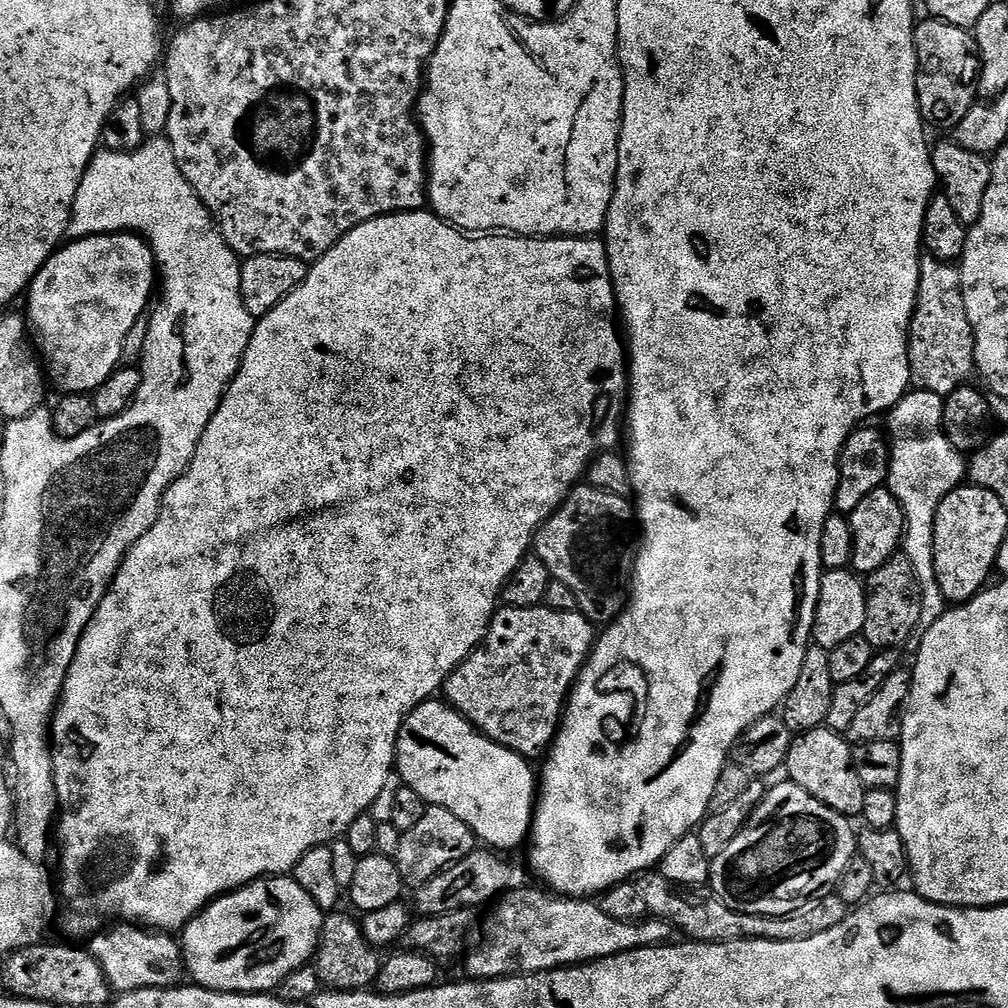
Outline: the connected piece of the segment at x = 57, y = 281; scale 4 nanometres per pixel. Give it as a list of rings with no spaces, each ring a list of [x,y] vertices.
[[[128,230],[89,234],[81,240],[65,243],[53,252],[27,289],[26,319],[38,337],[38,344],[46,361],[47,375],[56,379],[61,393],[95,393],[102,386],[102,382],[106,382],[106,378],[110,378],[121,367],[125,359],[126,334],[130,334],[145,319],[153,303],[152,287],[155,284],[157,287],[158,265],[151,245],[144,236]]]

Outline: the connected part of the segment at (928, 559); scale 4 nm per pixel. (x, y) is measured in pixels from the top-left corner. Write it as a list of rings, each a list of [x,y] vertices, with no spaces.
[[[911,389],[887,415],[890,455],[886,486],[903,508],[905,531],[901,544],[903,555],[910,558],[919,579],[922,612],[918,626],[904,645],[905,653],[914,656],[922,646],[922,638],[931,626],[944,616],[948,601],[941,591],[934,564],[934,519],[942,499],[959,487],[967,475],[967,459],[950,442],[944,430],[945,397],[932,391]]]

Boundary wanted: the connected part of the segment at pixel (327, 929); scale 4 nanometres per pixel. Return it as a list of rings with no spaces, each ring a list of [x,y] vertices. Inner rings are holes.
[[[332,910],[324,917],[320,947],[314,957],[314,967],[320,973],[321,985],[341,992],[368,990],[380,977],[382,956],[364,933],[363,923],[345,910]]]

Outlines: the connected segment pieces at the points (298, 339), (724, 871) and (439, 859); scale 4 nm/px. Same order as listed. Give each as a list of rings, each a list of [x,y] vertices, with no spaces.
[[[417,210],[392,212],[388,216],[362,222],[319,257],[309,267],[308,277],[287,298],[278,302],[274,310],[257,319],[250,346],[242,358],[240,373],[232,379],[214,418],[210,418],[210,426],[206,426],[191,464],[166,490],[164,503],[160,506],[160,517],[154,526],[150,526],[150,530],[146,530],[146,534],[142,534],[142,538],[138,538],[138,542],[134,542],[132,549],[125,554],[112,579],[111,588],[102,598],[94,618],[90,618],[74,654],[64,690],[60,693],[60,702],[56,705],[52,727],[54,756],[58,761],[56,772],[62,781],[63,795],[64,792],[68,795],[68,813],[64,816],[64,829],[60,832],[64,839],[60,884],[58,880],[65,930],[72,936],[92,938],[109,923],[107,920],[111,916],[120,916],[116,918],[139,922],[156,930],[180,930],[219,896],[235,892],[245,884],[266,876],[291,873],[311,848],[328,846],[341,839],[347,833],[350,822],[371,809],[368,807],[383,794],[388,779],[394,776],[396,743],[405,716],[410,715],[422,702],[433,699],[443,689],[453,670],[484,641],[484,635],[488,633],[490,622],[501,603],[504,587],[524,557],[529,555],[540,527],[563,506],[569,492],[581,483],[589,464],[597,455],[616,446],[619,440],[621,443],[629,399],[630,364],[626,359],[626,344],[618,323],[616,284],[612,281],[608,245],[595,235],[469,234],[455,228],[431,210]]]
[[[785,782],[777,786],[769,787],[766,798],[754,810],[754,814],[746,822],[744,829],[726,846],[726,850],[718,858],[718,872],[728,879],[728,888],[740,900],[749,900],[751,911],[761,913],[765,916],[789,916],[792,912],[797,912],[800,908],[808,907],[809,903],[817,896],[835,889],[842,878],[842,870],[850,866],[850,862],[858,854],[858,832],[852,829],[853,821],[849,817],[843,816],[841,812],[836,812],[830,806],[826,806],[816,796],[812,796],[802,786],[791,782]]]
[[[429,806],[425,816],[412,829],[402,833],[398,863],[400,871],[409,881],[416,880],[417,885],[422,885],[454,862],[466,858],[466,854],[477,851],[477,848],[476,832],[466,822],[462,822],[458,814],[454,814],[449,808]]]

